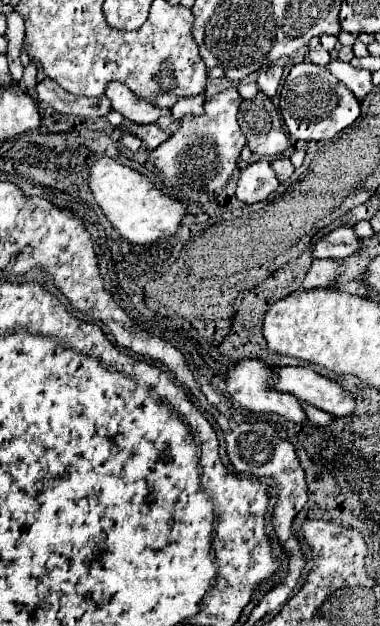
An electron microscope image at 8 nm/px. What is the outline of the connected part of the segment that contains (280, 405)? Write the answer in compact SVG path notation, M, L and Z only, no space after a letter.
M242 360L238 364L234 364L230 370L228 370L228 378L226 378L226 384L228 384L228 392L232 394L232 398L236 402L240 402L242 408L250 410L250 412L270 412L270 414L280 414L284 416L286 420L294 422L294 424L304 424L308 422L306 418L306 412L302 410L300 402L292 396L292 394L284 394L284 392L276 392L276 390L270 390L264 382L264 376L272 376L272 368L262 364L260 360Z

